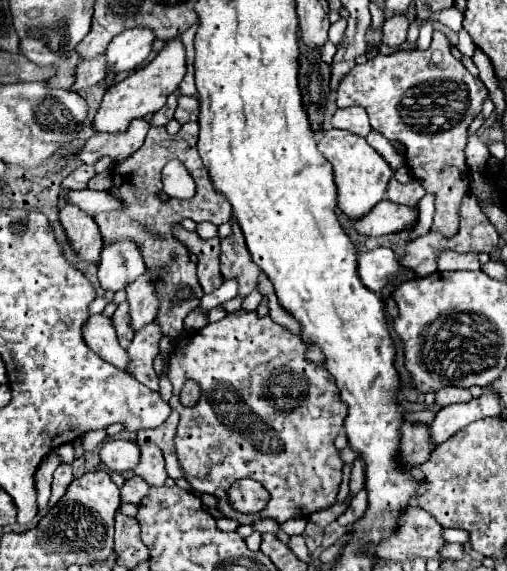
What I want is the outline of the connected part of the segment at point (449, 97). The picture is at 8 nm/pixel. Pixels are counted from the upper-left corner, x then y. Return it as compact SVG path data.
M435 30L433 42L427 50L397 50L393 54L379 54L367 60L363 66L351 68L349 74L343 76L337 90L337 108L345 106L361 106L367 110L371 128L387 136L391 142L401 142L405 146L407 166L411 166L413 176L423 184L427 192L435 194L435 220L431 232L443 234L451 238L459 232L459 206L469 192L469 180L461 180L461 174L467 172L465 164L465 144L467 144L467 128L473 118L481 112L483 102L489 92L485 84L471 76L471 72L457 60L449 50L449 38Z

